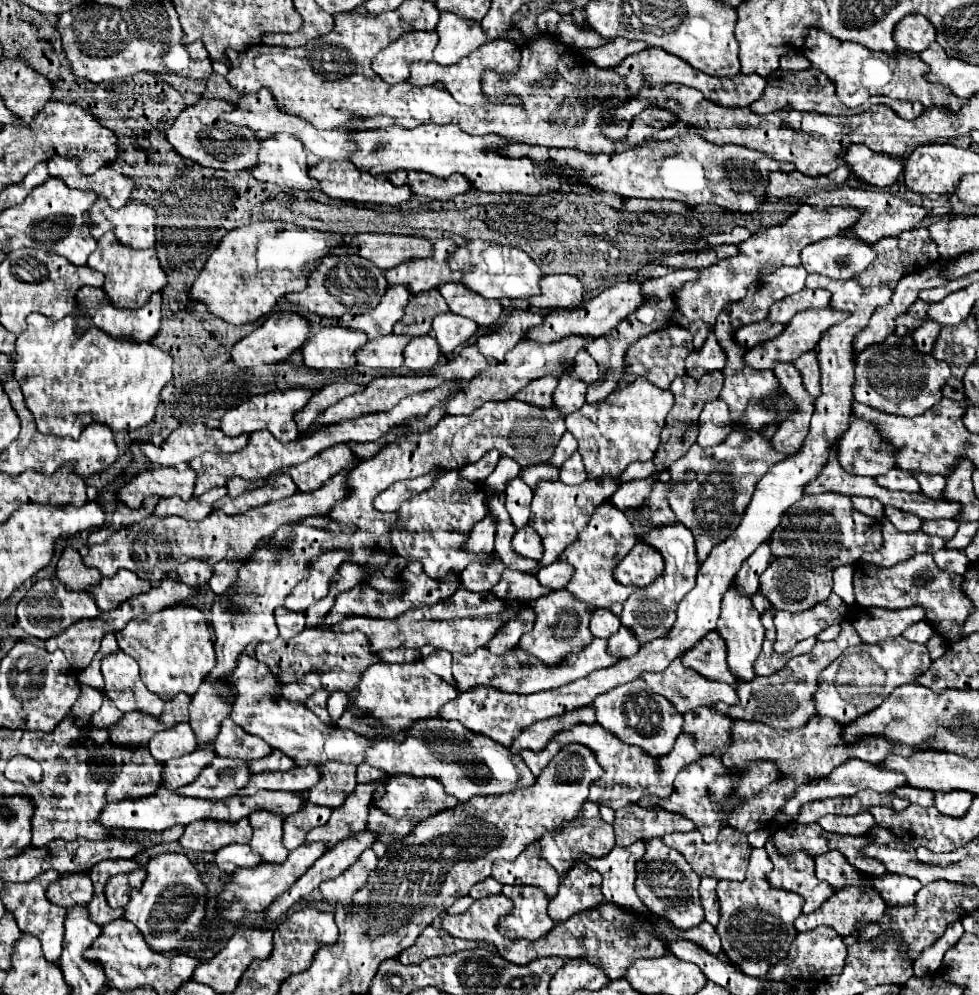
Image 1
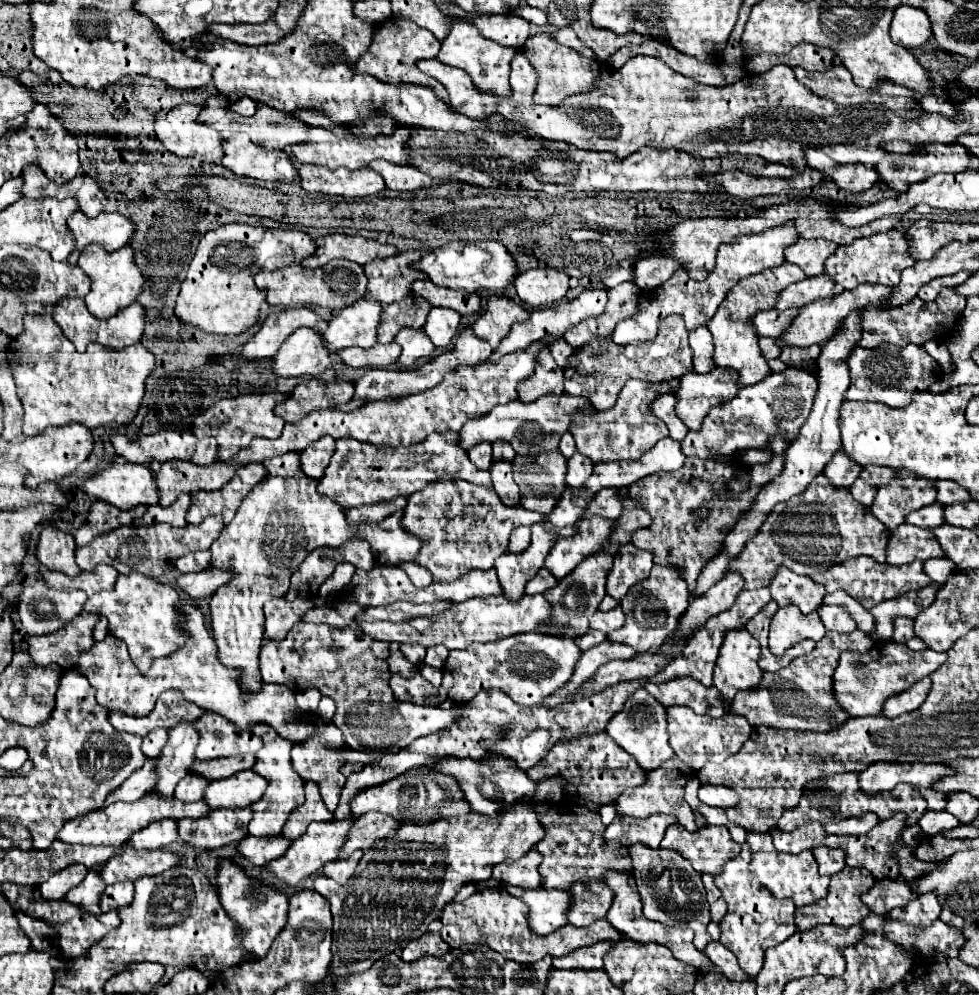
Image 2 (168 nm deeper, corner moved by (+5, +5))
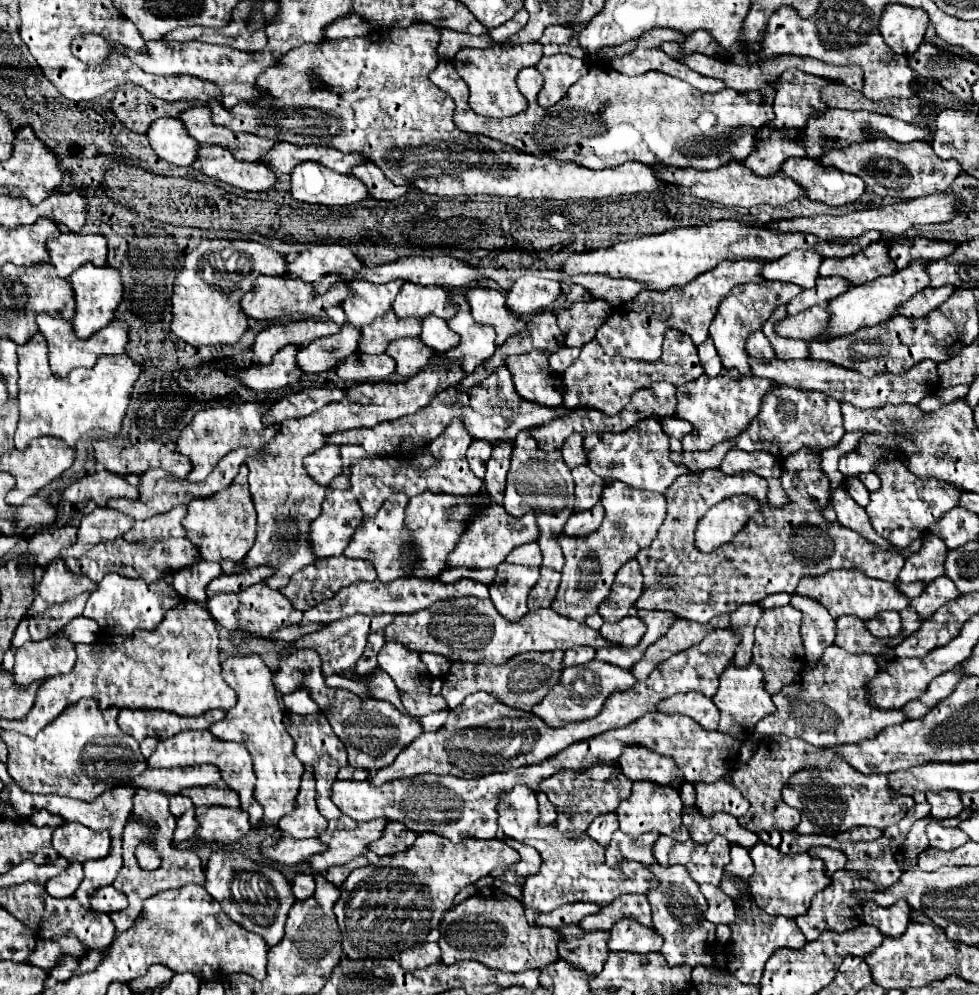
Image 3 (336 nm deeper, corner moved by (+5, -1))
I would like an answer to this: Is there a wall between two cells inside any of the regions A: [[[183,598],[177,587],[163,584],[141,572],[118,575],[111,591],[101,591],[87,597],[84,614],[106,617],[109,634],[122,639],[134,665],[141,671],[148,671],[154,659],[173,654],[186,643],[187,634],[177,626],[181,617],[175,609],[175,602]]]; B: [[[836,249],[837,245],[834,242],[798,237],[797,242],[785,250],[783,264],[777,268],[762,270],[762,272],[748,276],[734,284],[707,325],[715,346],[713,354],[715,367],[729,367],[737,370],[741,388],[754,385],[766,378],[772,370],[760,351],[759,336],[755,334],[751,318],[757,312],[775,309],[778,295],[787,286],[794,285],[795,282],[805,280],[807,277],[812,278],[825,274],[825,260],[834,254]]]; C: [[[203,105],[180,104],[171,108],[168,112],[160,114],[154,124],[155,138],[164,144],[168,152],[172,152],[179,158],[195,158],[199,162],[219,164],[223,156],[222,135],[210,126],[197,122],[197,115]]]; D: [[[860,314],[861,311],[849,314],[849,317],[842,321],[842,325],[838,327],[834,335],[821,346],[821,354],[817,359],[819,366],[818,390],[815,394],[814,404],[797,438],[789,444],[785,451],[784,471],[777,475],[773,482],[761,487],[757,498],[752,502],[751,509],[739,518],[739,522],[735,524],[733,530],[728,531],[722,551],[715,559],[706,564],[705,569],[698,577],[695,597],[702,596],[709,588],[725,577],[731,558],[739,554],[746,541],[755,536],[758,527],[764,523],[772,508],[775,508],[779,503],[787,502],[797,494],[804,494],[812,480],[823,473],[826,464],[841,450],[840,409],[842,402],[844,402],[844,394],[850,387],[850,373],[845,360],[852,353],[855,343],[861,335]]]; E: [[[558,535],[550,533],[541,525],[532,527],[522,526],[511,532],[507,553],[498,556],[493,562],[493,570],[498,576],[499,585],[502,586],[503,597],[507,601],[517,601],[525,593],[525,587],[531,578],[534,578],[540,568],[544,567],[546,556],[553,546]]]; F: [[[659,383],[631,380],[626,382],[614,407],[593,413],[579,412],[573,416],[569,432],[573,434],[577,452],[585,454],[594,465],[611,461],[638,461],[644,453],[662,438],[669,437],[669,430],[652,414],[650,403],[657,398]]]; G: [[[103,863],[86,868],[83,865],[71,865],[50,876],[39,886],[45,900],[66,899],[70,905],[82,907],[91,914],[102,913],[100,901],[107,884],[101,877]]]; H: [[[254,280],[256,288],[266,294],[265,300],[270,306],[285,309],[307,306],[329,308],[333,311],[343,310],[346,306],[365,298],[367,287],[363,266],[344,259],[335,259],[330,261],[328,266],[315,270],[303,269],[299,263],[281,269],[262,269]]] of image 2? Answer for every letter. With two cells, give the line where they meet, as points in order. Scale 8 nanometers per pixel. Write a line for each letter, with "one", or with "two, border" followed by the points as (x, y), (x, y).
A: one
B: two, border (783, 263), (795, 264), (806, 277)
C: one
D: one
E: two, border (531, 527), (529, 545), (519, 553), (508, 552)
F: one
G: two, border (88, 869), (86, 875), (64, 896), (65, 898)
H: one

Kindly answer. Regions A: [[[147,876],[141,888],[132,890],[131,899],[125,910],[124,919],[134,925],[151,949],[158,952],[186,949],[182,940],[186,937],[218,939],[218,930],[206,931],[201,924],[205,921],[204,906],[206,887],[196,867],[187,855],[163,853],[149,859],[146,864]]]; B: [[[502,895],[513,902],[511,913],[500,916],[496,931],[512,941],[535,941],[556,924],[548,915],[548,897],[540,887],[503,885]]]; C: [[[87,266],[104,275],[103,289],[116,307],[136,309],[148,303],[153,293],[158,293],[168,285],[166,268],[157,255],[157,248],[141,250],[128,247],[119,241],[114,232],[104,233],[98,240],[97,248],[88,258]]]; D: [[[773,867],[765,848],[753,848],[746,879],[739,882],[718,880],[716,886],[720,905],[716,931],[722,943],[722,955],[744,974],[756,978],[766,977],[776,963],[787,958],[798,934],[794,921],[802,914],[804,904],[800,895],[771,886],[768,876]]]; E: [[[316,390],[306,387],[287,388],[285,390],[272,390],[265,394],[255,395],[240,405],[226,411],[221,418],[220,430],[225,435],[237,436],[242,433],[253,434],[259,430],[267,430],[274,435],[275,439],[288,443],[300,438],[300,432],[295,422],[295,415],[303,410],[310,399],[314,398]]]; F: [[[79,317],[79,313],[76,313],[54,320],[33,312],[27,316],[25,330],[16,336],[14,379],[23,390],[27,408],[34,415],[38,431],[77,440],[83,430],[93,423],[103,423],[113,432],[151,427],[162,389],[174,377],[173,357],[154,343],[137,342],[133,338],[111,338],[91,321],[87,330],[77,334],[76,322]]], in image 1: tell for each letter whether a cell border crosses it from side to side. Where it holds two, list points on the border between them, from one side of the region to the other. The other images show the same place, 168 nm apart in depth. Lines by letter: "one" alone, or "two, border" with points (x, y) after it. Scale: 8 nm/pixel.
A: one
B: one
C: one
D: one
E: one
F: one

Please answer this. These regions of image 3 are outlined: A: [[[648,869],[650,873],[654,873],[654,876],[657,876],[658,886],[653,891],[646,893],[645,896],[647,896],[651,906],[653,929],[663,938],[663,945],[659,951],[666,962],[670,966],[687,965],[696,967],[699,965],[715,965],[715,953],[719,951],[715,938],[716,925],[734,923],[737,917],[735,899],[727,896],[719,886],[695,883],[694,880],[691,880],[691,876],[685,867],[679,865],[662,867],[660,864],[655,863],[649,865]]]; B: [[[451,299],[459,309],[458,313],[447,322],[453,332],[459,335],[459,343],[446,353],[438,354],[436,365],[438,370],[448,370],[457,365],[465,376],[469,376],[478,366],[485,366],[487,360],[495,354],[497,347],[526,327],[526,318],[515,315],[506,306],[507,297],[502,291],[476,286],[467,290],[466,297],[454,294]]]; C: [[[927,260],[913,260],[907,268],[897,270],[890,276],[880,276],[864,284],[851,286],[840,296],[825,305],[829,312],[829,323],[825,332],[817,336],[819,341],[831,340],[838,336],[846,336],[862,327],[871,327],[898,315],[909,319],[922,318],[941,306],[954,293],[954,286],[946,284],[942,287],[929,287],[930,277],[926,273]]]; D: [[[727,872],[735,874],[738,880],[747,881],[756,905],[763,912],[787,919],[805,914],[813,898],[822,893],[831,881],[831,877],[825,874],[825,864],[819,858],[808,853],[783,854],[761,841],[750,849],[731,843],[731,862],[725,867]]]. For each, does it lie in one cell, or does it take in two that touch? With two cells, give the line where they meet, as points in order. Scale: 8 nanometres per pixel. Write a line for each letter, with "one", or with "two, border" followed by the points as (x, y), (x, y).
A: two, border (699, 885), (699, 891), (707, 904), (704, 916), (715, 925)
B: two, border (465, 297), (471, 316), (479, 324), (489, 325), (494, 330), (494, 345), (496, 347)
C: two, border (928, 287), (920, 289), (908, 299), (898, 309), (899, 314)
D: two, border (749, 849), (748, 853), (754, 870), (747, 880)

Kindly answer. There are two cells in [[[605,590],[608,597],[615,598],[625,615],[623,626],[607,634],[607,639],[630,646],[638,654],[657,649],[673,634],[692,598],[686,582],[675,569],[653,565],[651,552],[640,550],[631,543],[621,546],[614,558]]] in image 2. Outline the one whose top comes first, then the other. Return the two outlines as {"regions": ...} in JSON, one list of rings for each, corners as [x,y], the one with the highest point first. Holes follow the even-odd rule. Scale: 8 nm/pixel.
{"regions":[[[[631,543],[621,546],[607,579],[606,595],[621,603],[632,586],[649,578],[652,567],[651,552],[640,550]]],[[[655,564],[649,578],[632,586],[625,598],[622,598],[619,605],[624,612],[625,623],[620,629],[607,634],[607,639],[613,643],[630,646],[638,654],[649,653],[673,634],[691,598],[686,582],[675,569]]]]}

